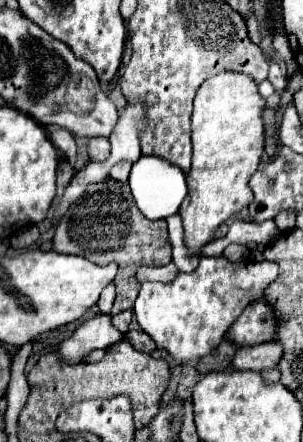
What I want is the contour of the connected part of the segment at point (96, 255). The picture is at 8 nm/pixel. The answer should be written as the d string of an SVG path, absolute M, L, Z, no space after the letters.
M107 179L103 183L91 185L87 189L87 193L79 199L79 203L73 203L67 211L67 215L59 221L59 225L55 227L55 237L53 237L53 251L57 253L65 253L65 255L81 255L89 261L95 263L111 263L115 261L119 265L119 273L117 273L117 289L125 289L125 291L117 291L117 299L113 303L111 315L121 313L123 309L133 309L133 301L139 293L139 283L135 281L135 271L141 265L149 265L149 267L159 267L159 265L167 265L171 263L171 245L167 239L167 223L165 221L149 221L135 205L129 185L119 185L113 179Z

